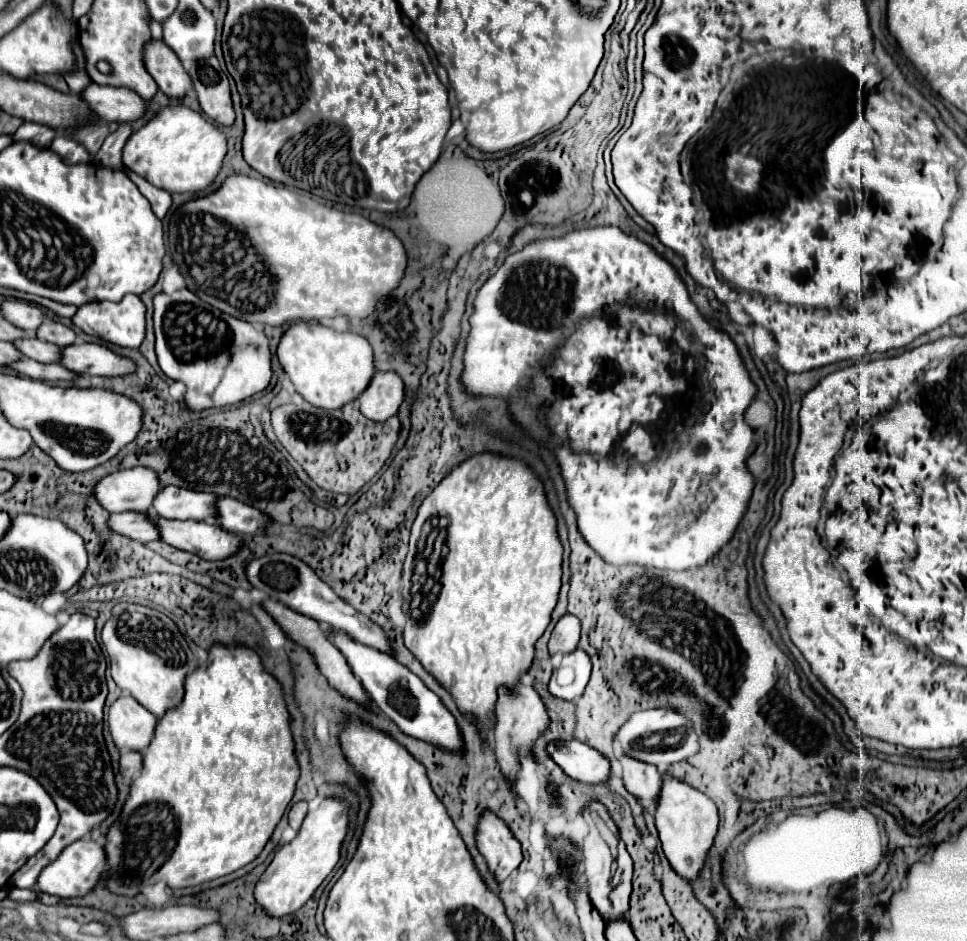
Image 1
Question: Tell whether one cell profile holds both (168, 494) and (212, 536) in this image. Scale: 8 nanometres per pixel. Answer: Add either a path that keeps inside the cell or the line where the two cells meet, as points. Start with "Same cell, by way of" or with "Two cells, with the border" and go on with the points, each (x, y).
Two cells, with the border (159, 517), (167, 517), (168, 520), (195, 520), (200, 522), (215, 522)

